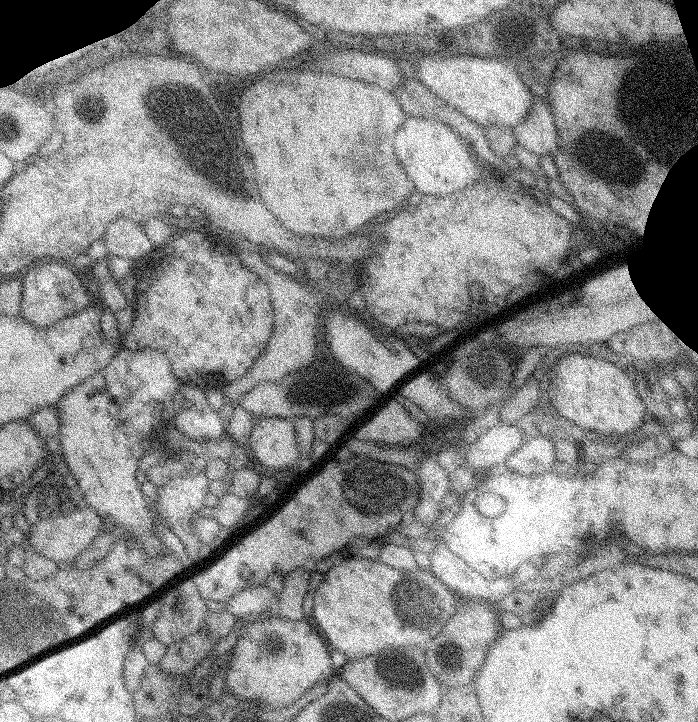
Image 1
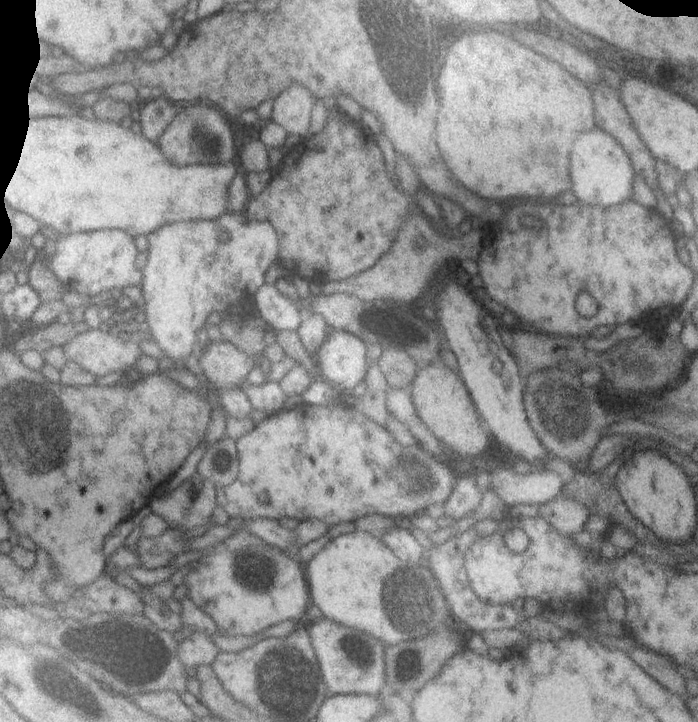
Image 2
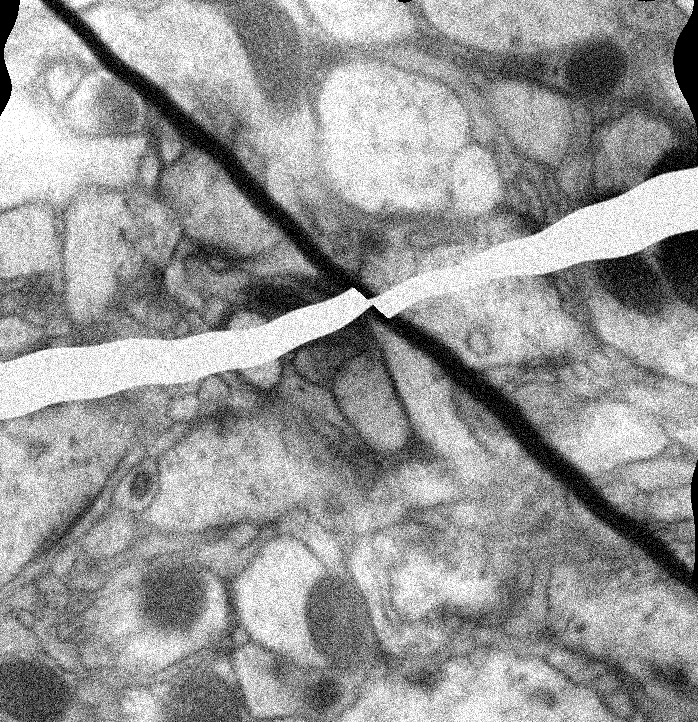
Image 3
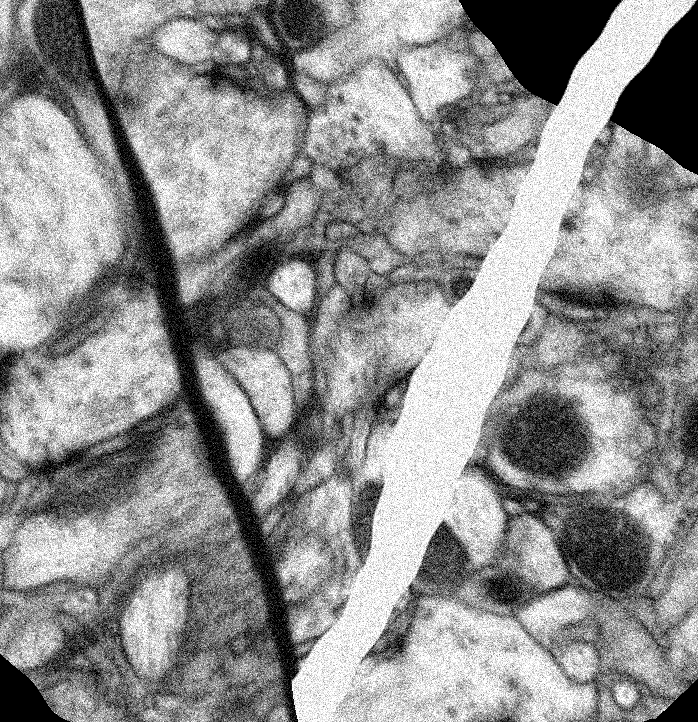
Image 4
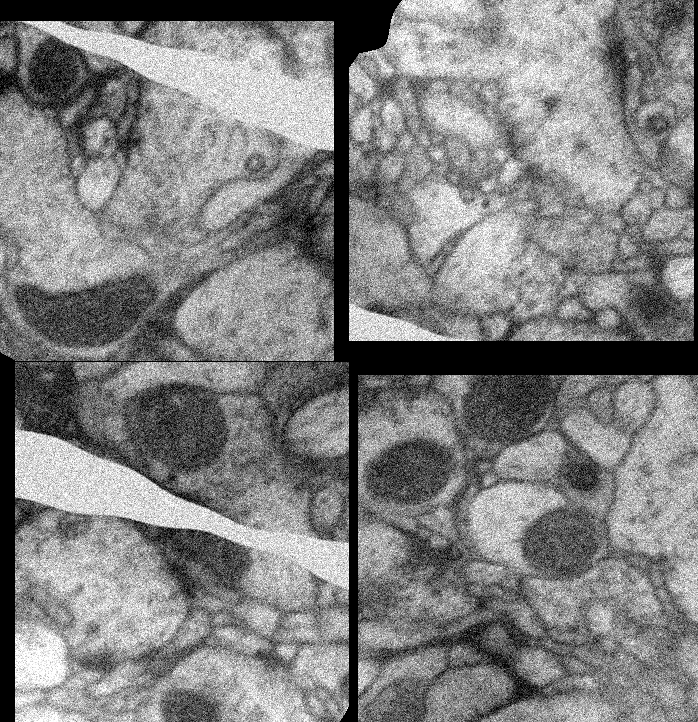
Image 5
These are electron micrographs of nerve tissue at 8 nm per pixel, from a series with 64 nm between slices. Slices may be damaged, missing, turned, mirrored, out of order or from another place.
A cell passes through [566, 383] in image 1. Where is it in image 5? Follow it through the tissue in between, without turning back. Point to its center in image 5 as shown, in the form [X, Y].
[333, 424]

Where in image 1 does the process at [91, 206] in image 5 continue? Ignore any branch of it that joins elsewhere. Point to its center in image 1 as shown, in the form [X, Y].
[123, 238]

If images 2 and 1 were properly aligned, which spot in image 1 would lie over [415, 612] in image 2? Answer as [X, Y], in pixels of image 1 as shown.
[430, 611]

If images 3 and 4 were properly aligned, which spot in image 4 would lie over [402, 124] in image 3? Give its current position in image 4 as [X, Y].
[26, 205]

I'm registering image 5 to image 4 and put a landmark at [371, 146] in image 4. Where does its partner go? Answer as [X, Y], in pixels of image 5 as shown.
[532, 250]

